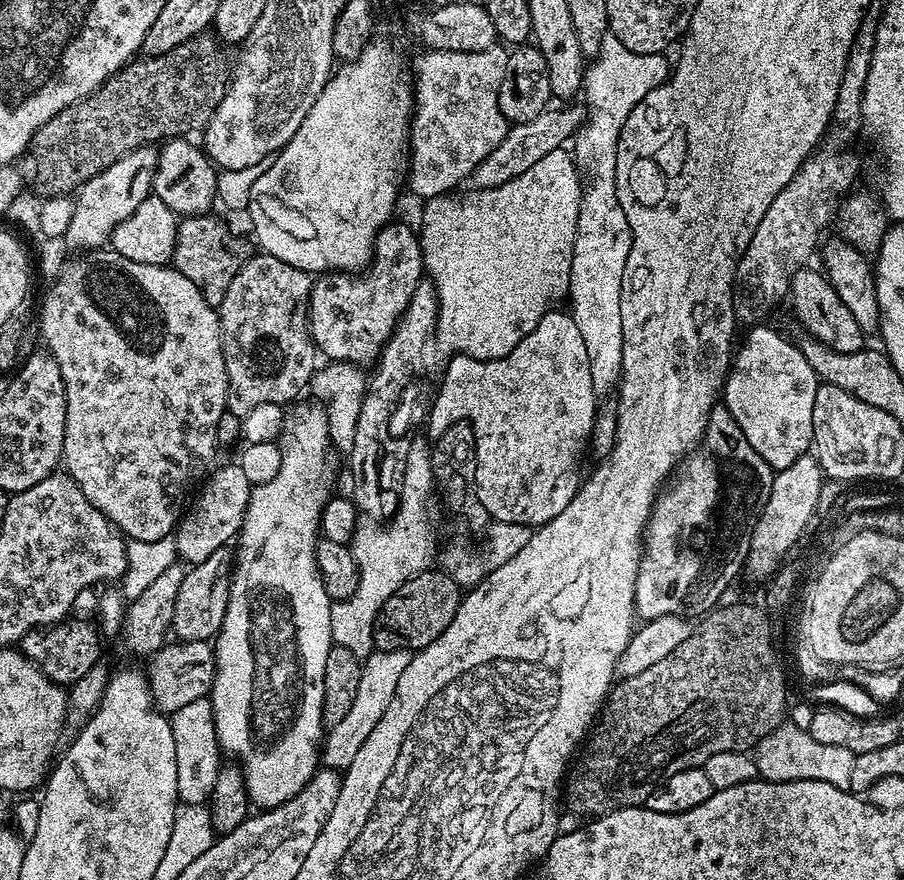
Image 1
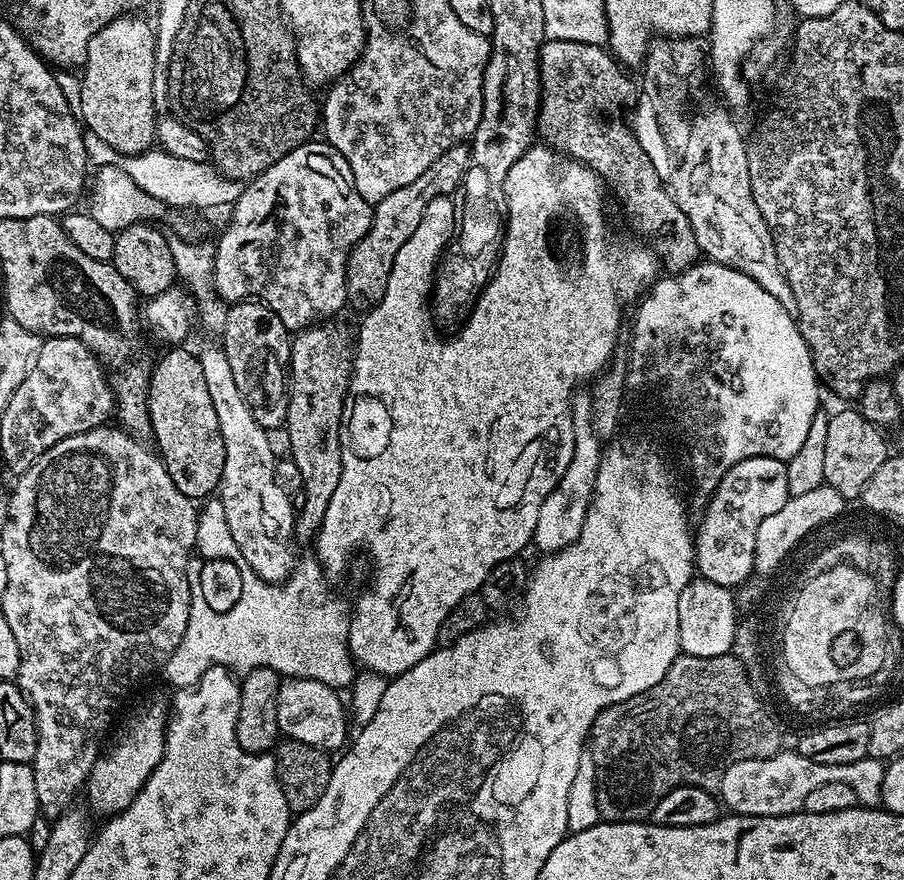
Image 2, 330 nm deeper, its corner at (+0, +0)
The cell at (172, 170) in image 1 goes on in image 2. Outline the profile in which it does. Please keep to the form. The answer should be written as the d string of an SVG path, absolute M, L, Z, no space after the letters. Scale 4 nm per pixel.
M125 14L112 20L102 30L98 30L98 34L94 34L94 38L90 38L88 43L88 56L82 65L82 73L84 77L80 80L80 108L78 104L78 116L82 121L83 127L94 134L98 134L103 142L112 146L114 150L120 152L122 155L138 155L140 152L147 152L153 147L154 141L157 139L157 121L158 115L154 108L153 85L154 85L154 64L155 64L155 42L156 34L151 23L148 24L144 20L139 20L139 15Z

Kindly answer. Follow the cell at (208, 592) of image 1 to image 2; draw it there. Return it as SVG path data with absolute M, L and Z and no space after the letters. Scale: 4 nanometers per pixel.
M313 326L306 328L303 331L297 333L292 339L291 348L291 362L288 366L289 382L288 382L288 418L286 421L286 429L288 428L288 448L290 451L290 459L297 464L298 468L302 472L302 482L304 488L302 491L304 500L304 520L302 516L302 524L309 528L309 530L315 530L320 527L322 518L324 517L324 511L326 506L330 506L330 494L334 494L334 489L338 486L338 478L342 474L342 450L340 449L340 429L342 427L342 421L346 415L346 397L348 395L348 381L350 379L350 368L346 363L342 364L341 358L338 356L338 350L334 342L334 338L330 331L324 329L324 326Z

